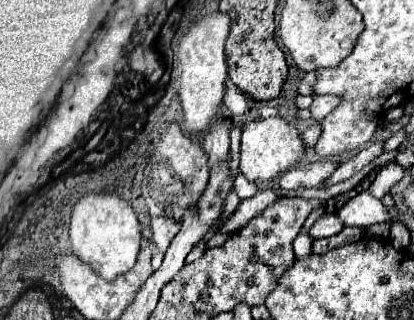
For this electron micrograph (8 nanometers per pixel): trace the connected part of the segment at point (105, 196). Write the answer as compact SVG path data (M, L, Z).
M88 193L74 205L70 241L74 255L78 255L82 263L90 265L92 271L106 281L114 281L118 275L134 267L142 245L142 233L132 207L124 199L114 193Z

